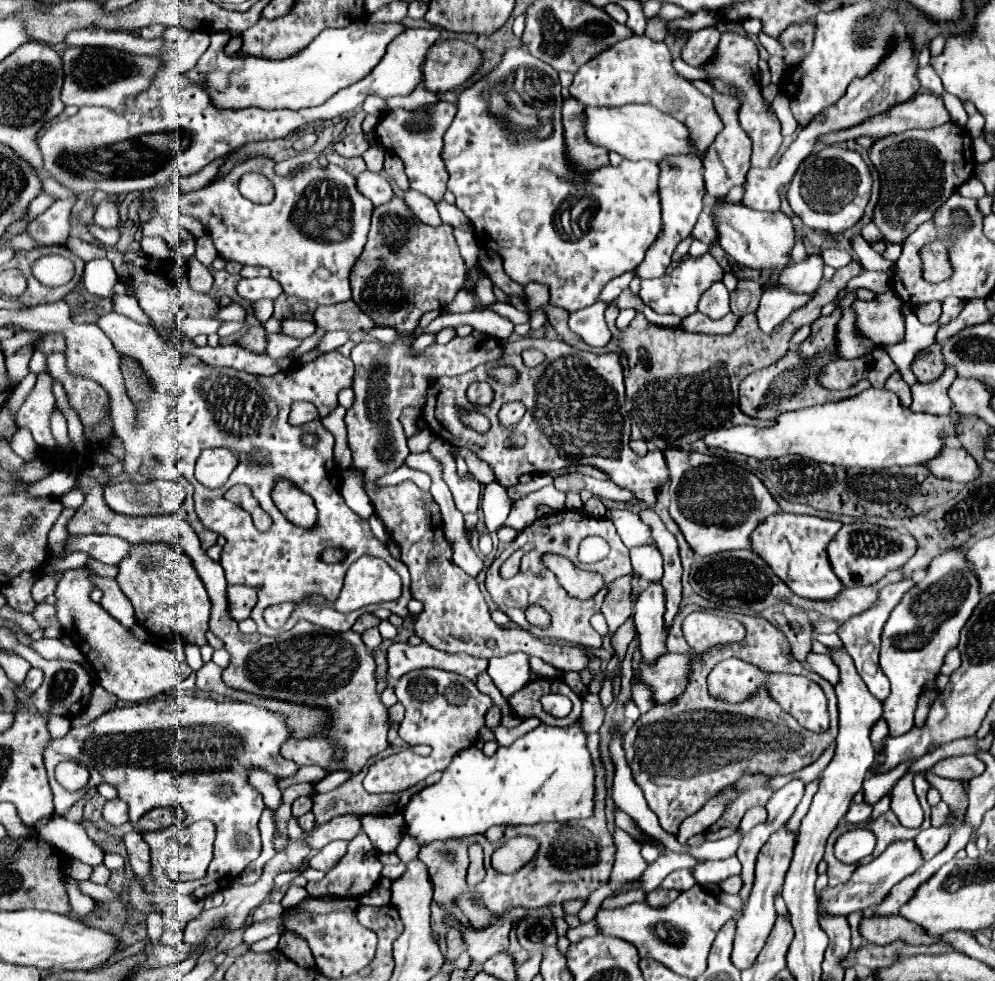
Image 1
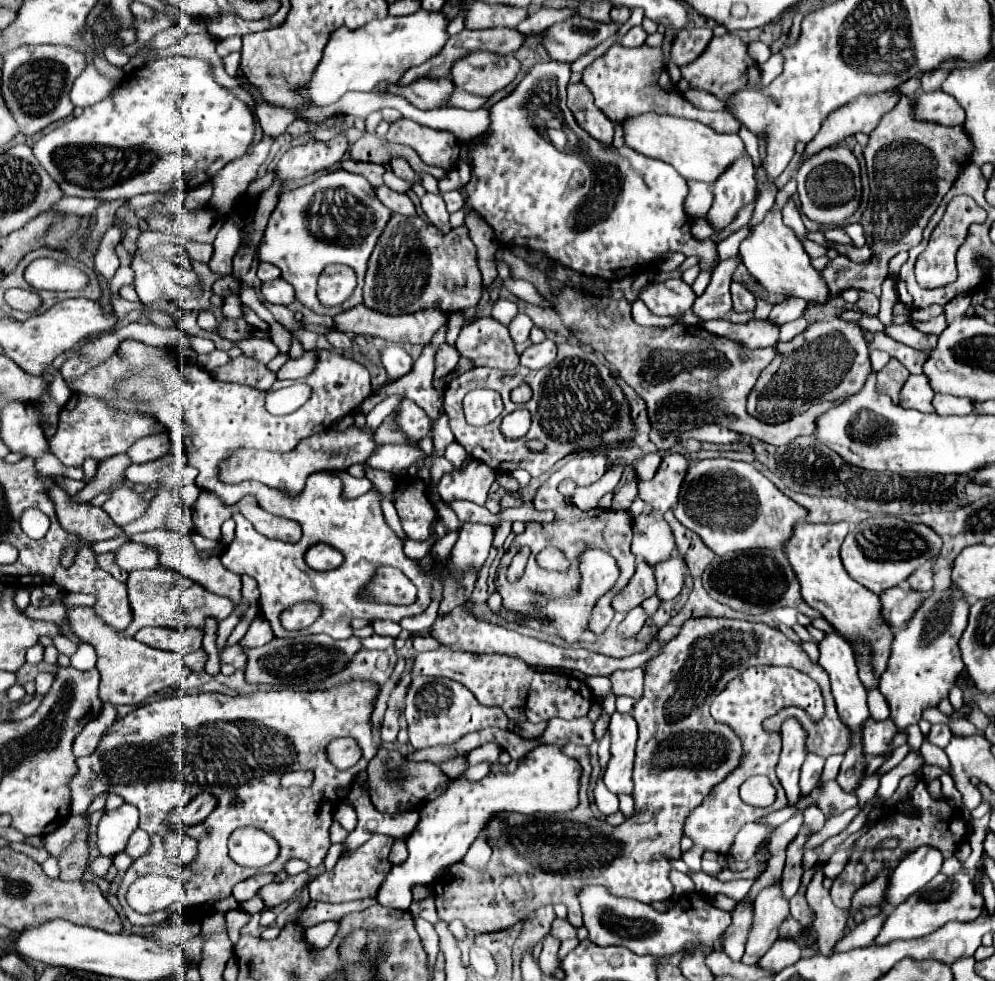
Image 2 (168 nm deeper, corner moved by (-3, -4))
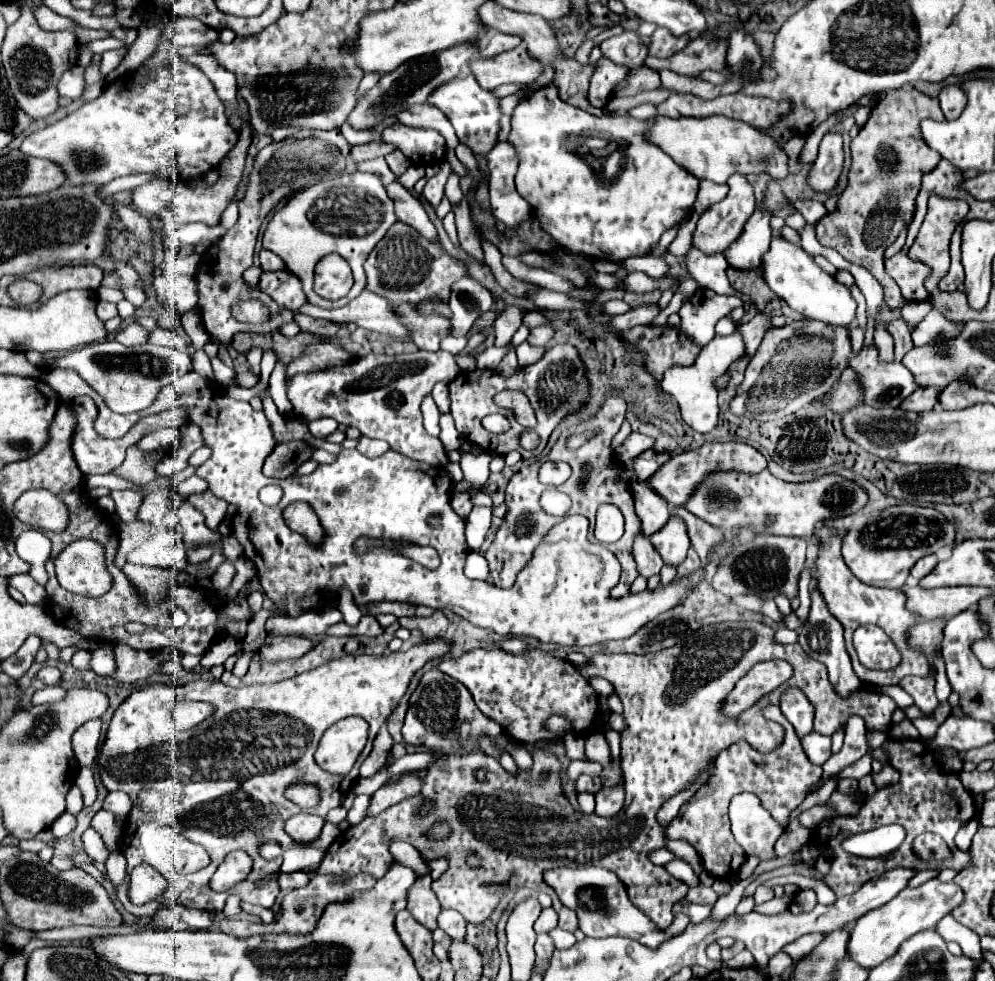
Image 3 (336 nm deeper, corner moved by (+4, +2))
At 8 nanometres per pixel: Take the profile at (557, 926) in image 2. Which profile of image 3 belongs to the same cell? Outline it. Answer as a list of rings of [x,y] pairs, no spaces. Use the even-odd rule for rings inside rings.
[[[554,928],[554,930],[550,932],[550,936],[552,936],[552,940],[554,940],[554,944],[556,944],[558,950],[564,950],[564,948],[570,948],[570,946],[576,944],[574,934],[570,934],[570,932],[562,930],[562,928]]]

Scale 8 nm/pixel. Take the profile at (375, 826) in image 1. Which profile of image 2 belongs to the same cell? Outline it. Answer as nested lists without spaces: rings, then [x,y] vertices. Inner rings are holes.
[[[347,802],[337,804],[333,810],[333,820],[335,819],[348,831],[352,832],[357,825],[357,815],[353,806]]]

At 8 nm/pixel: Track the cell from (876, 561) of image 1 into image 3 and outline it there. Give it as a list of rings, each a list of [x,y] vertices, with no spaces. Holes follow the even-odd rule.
[[[900,504],[886,508],[868,518],[866,526],[852,528],[842,542],[842,556],[852,574],[868,586],[902,588],[910,568],[926,554],[934,554],[942,546],[954,544],[956,530],[942,512],[932,506]]]

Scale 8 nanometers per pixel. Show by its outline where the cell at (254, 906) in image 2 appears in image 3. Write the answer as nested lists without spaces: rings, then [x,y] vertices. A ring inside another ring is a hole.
[[[296,844],[294,848],[286,850],[282,856],[284,856],[284,862],[280,872],[296,872],[296,870],[318,866],[320,860],[324,858],[324,850],[316,848],[314,844]]]

